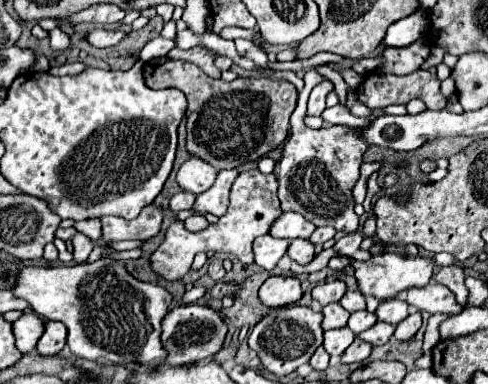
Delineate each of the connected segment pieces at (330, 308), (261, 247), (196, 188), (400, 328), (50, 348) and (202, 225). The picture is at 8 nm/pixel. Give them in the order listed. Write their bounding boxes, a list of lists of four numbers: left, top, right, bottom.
[[323,302,349,330],[253,234,289,270],[177,156,217,194],[395,312,421,340],[37,320,67,356],[185,216,209,232]]

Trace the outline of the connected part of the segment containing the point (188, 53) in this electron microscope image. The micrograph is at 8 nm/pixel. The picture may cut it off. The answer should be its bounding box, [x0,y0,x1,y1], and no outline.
[169,48,221,78]

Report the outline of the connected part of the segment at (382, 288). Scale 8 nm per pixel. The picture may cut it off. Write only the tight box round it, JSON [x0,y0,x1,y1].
[353,254,435,300]

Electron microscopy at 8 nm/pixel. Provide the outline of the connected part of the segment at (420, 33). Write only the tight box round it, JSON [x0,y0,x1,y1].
[383,10,429,48]

